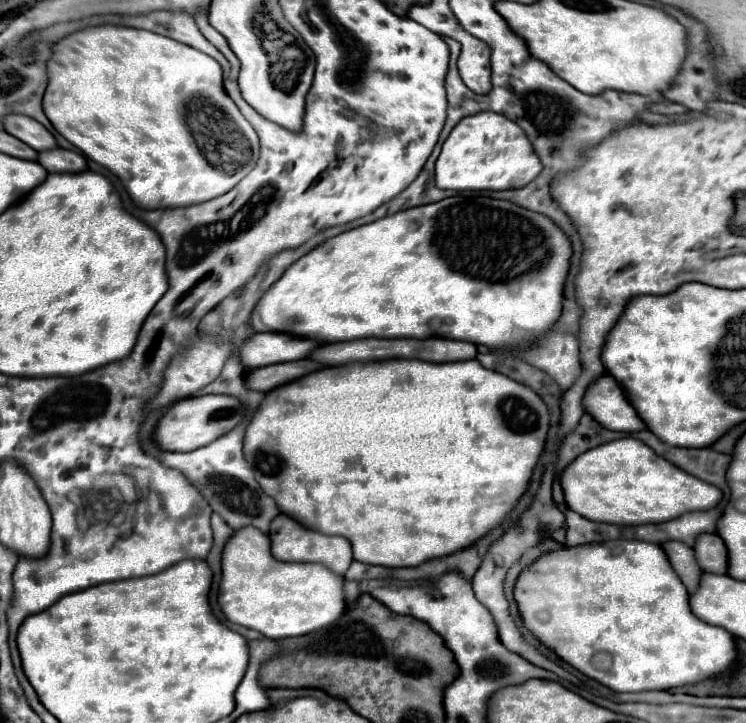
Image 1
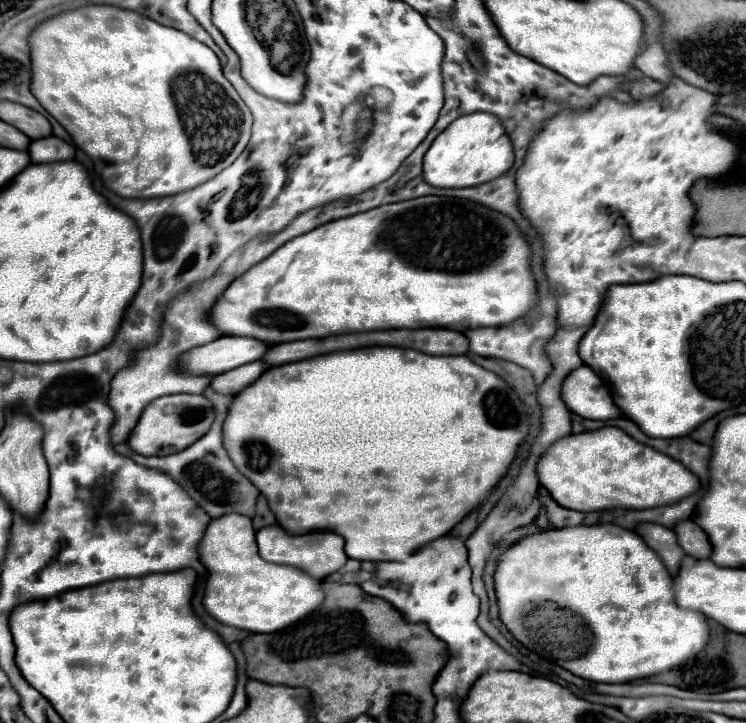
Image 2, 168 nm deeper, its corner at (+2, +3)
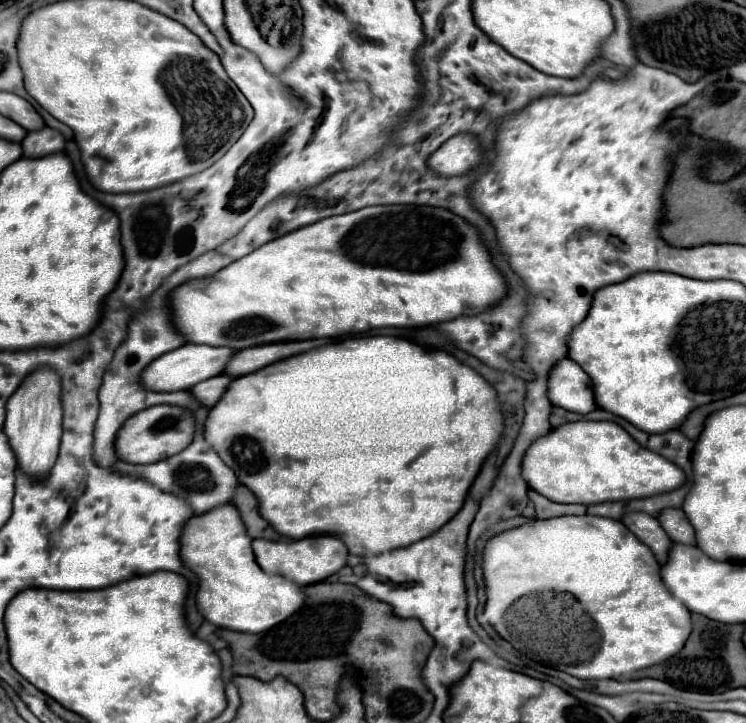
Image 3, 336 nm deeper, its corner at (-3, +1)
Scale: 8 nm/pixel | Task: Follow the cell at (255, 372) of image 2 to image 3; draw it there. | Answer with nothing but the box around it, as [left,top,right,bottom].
[189,374,233,408]

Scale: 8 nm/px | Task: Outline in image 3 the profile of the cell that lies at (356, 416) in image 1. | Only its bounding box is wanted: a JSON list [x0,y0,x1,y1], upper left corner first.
[205,336,503,556]

